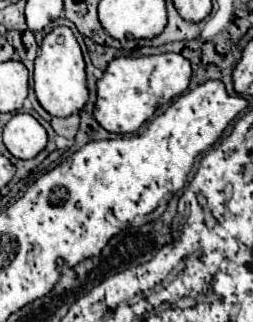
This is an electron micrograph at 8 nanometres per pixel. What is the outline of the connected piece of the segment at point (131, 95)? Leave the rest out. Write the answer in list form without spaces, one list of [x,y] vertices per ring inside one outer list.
[[[157,54],[129,58],[121,56],[109,62],[103,76],[97,80],[97,100],[93,116],[99,126],[113,134],[137,132],[143,122],[147,122],[159,106],[175,96],[181,96],[191,78],[191,64],[181,54]]]

